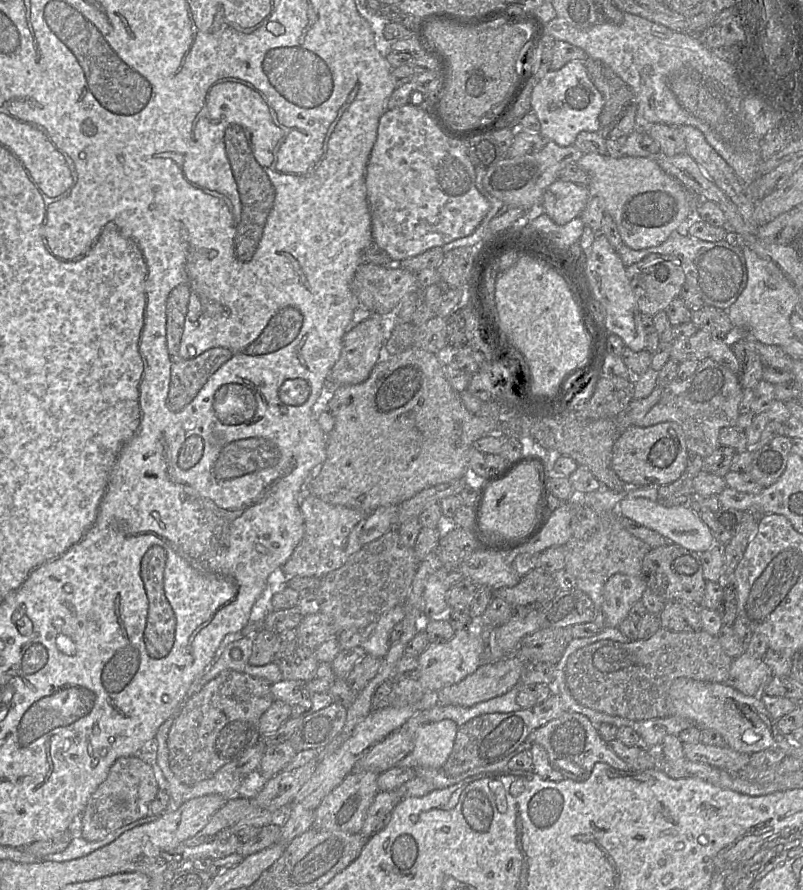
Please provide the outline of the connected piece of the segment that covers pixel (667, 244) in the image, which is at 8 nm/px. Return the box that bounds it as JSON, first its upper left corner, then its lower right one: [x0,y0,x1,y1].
[615,227,747,311]

